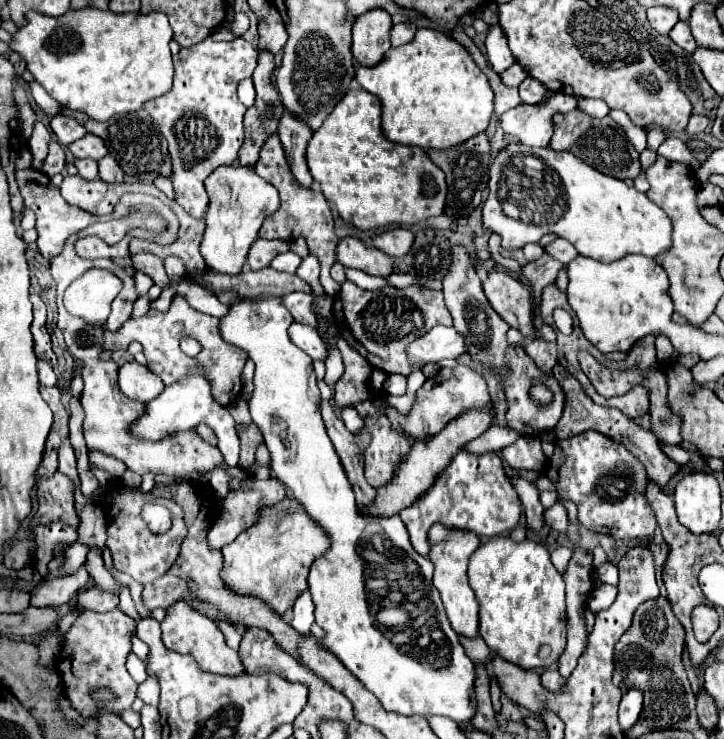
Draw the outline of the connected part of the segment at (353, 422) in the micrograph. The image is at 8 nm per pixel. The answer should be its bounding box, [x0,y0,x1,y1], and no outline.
[341,407,363,433]

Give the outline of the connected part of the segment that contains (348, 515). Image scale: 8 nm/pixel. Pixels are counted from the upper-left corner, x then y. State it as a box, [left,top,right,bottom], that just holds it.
[221,297,477,723]

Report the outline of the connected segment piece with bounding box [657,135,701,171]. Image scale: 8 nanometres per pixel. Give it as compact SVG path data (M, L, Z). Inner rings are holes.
M669 135L669 137L661 143L661 149L659 149L657 153L663 155L663 157L669 157L669 159L673 159L673 161L681 161L681 163L685 163L685 165L691 165L693 171L697 171L699 165L701 165L701 163L693 157L693 151L689 151L687 145L685 145L681 139L673 137L673 135Z

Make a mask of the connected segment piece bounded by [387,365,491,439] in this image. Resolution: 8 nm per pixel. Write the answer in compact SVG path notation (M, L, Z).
M455 365L451 369L441 369L439 375L435 375L433 379L427 379L423 383L423 387L417 391L417 401L413 403L409 417L399 415L397 409L391 405L387 409L387 415L393 423L393 427L407 431L407 435L411 435L413 439L423 439L423 437L439 433L451 419L455 419L465 409L485 407L489 401L491 401L491 397L489 397L485 379L467 365Z

